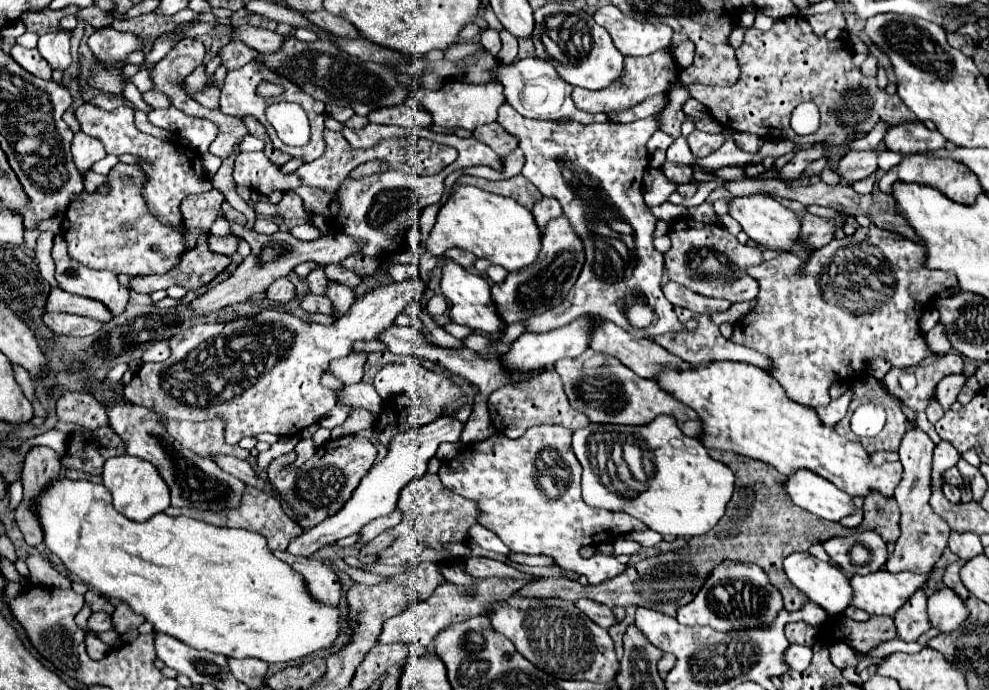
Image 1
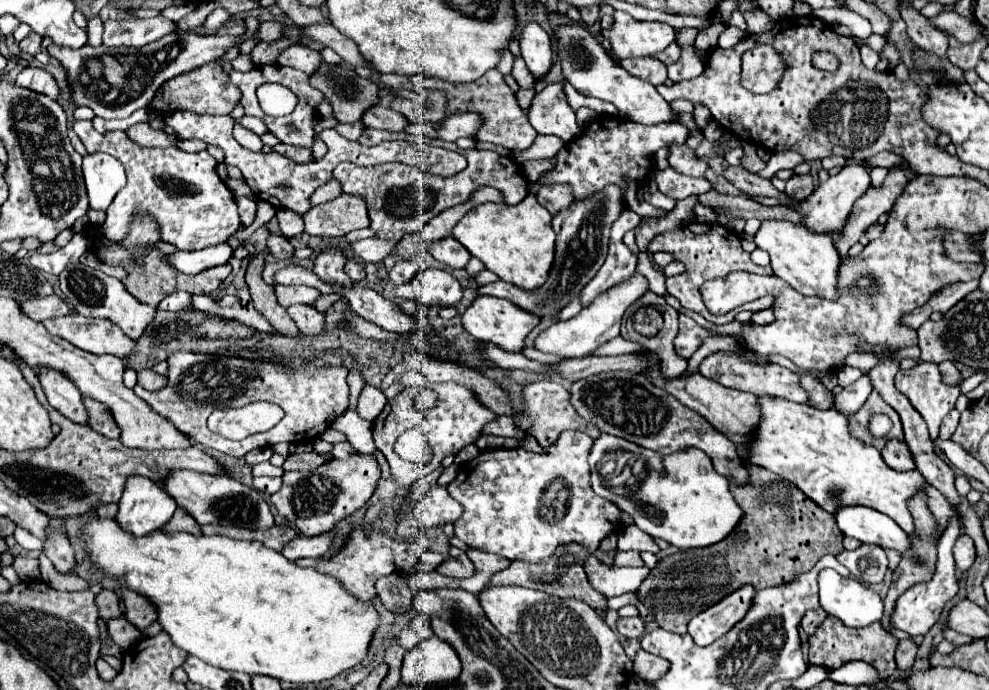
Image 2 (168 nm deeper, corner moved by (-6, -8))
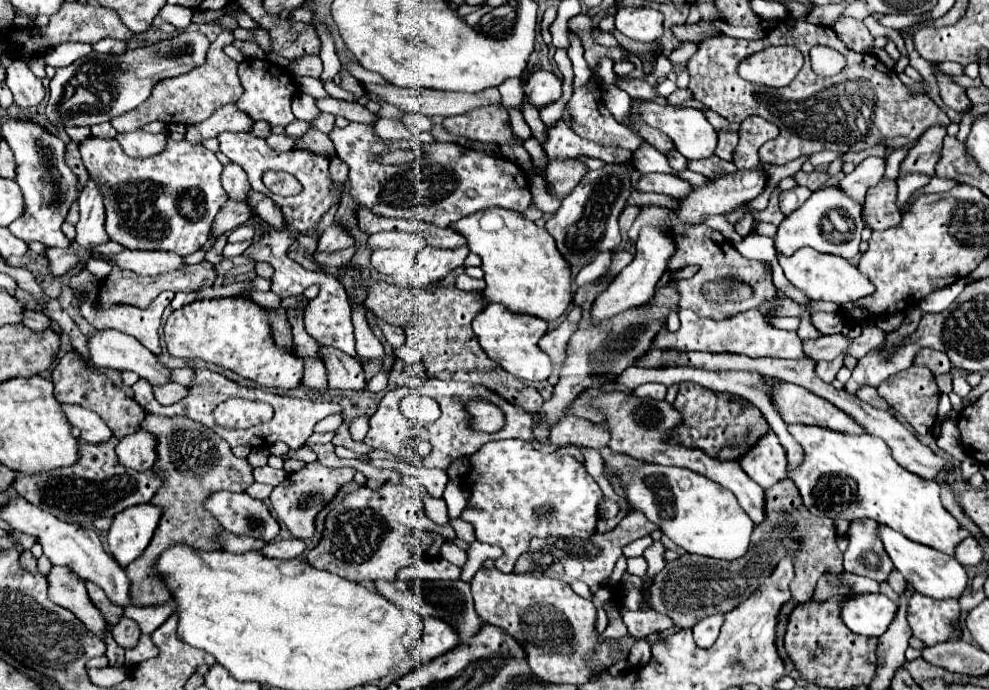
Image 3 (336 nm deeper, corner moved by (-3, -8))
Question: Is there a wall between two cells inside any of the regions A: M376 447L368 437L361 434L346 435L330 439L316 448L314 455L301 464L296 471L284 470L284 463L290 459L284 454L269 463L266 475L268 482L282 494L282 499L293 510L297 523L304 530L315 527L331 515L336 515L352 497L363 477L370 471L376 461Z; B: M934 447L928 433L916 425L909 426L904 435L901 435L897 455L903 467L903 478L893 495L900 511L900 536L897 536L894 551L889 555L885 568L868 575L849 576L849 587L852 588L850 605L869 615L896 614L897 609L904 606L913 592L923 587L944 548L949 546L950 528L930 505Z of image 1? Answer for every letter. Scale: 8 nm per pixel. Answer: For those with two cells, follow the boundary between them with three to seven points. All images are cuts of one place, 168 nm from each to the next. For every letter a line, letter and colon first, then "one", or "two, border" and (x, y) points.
A: one
B: two, border (884, 568), (891, 572), (908, 571), (917, 574), (928, 574)

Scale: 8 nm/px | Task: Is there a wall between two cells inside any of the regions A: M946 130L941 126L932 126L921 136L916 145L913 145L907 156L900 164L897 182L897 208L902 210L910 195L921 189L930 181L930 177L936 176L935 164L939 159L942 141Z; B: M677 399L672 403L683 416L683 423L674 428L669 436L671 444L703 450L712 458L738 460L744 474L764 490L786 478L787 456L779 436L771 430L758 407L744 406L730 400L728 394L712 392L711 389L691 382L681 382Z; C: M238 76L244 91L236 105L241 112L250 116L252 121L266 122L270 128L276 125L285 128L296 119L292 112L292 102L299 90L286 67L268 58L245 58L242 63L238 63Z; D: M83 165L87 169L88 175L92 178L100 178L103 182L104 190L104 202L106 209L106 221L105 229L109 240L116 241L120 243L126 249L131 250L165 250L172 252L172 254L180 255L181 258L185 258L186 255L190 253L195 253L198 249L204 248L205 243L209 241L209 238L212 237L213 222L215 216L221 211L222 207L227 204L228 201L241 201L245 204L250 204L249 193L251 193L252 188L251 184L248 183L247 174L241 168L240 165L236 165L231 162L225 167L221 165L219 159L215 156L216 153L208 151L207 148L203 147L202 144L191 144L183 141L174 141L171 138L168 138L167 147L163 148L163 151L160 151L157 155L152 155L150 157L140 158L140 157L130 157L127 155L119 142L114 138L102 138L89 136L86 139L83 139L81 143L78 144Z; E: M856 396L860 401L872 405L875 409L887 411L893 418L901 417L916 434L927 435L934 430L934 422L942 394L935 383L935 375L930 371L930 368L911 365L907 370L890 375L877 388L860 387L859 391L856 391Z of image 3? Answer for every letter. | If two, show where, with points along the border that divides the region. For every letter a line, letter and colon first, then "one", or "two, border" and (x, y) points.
A: two, border (899, 177), (910, 172), (922, 172), (929, 178)
B: two, border (768, 426), (766, 431), (738, 460)
C: one
D: two, border (224, 167), (220, 172), (219, 182), (230, 199)
E: two, border (877, 388), (878, 394), (897, 416)

